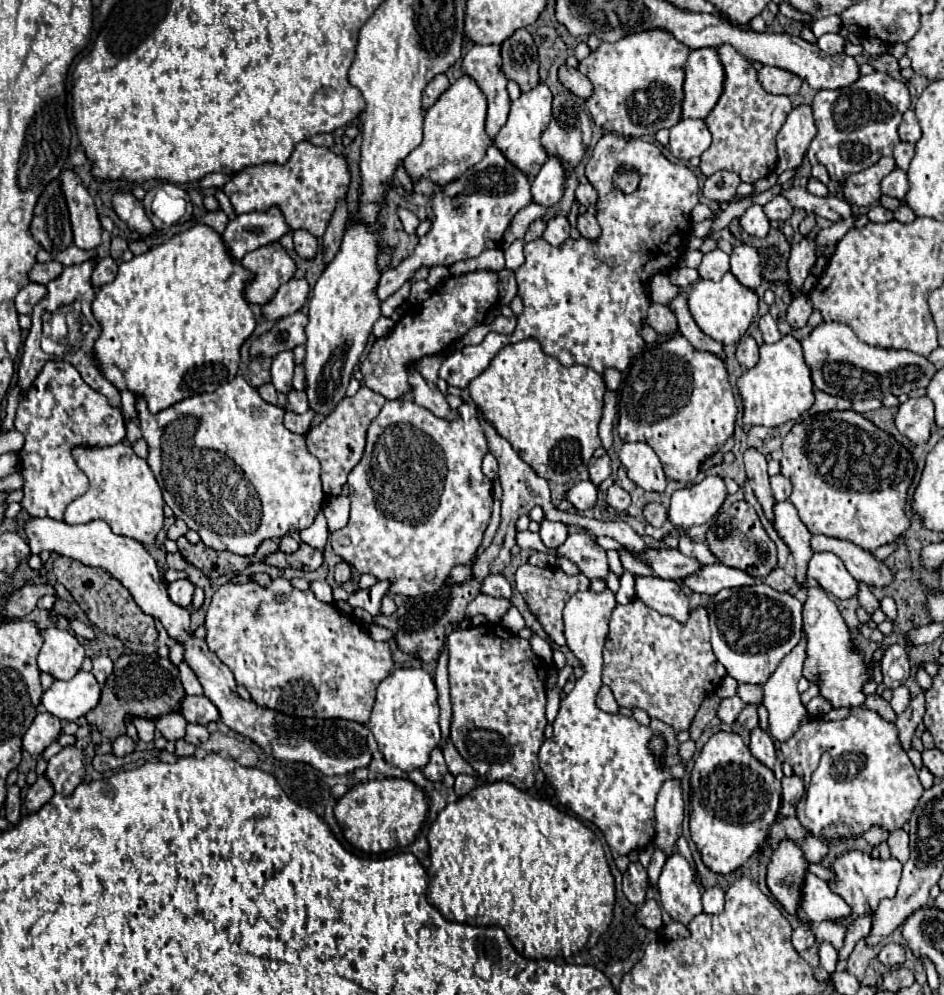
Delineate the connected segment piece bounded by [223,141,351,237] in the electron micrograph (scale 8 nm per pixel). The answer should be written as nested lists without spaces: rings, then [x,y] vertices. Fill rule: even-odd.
[[[301,141],[287,163],[267,163],[243,169],[233,175],[233,179],[223,187],[223,191],[233,201],[235,213],[267,211],[271,207],[277,207],[291,229],[307,229],[315,237],[323,237],[337,201],[345,199],[347,195],[349,183],[351,173],[345,157],[335,155],[327,147],[315,147],[309,141]]]

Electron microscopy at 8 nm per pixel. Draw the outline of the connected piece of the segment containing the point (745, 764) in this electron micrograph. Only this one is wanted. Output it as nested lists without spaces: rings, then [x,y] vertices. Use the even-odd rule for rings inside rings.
[[[719,731],[701,749],[691,771],[691,839],[707,869],[727,875],[747,863],[777,821],[781,785],[773,771],[759,763],[737,733]]]

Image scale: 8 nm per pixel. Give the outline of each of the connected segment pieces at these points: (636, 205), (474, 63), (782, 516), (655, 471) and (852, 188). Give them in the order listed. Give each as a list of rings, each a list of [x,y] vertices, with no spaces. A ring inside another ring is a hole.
[[[605,133],[593,151],[585,167],[585,175],[589,183],[597,189],[597,221],[601,227],[601,235],[597,239],[567,239],[561,247],[551,247],[543,237],[525,243],[525,263],[515,271],[517,275],[517,295],[523,301],[523,313],[517,317],[517,327],[511,335],[489,331],[483,343],[467,345],[461,351],[451,353],[441,369],[439,377],[447,381],[447,385],[455,385],[465,389],[477,375],[481,375],[491,359],[507,345],[519,343],[523,339],[537,339],[545,355],[555,357],[561,365],[569,367],[575,363],[587,365],[597,373],[603,373],[609,367],[617,371],[625,371],[631,359],[641,353],[645,341],[641,337],[641,329],[647,323],[647,311],[651,305],[647,285],[655,273],[669,273],[675,263],[683,257],[687,237],[691,233],[691,211],[699,203],[697,199],[697,177],[685,165],[671,163],[653,143],[647,143],[637,137],[621,137],[617,133]],[[637,171],[639,187],[633,193],[623,193],[613,185],[617,173]]]
[[[475,45],[461,61],[463,75],[469,75],[487,97],[487,135],[491,139],[505,125],[511,103],[507,95],[507,79],[499,65],[499,45]]]
[[[775,503],[773,505],[773,527],[779,533],[779,537],[789,545],[793,559],[795,559],[795,585],[799,589],[807,587],[807,563],[813,555],[811,549],[811,533],[807,531],[807,527],[799,521],[797,509],[789,503]]]
[[[623,443],[619,459],[627,467],[627,475],[635,485],[645,491],[665,491],[667,479],[661,461],[647,443]]]
[[[881,157],[875,165],[867,167],[865,171],[849,173],[845,177],[845,181],[841,183],[843,197],[851,205],[859,205],[859,207],[875,205],[881,197],[881,189],[879,189],[881,179],[887,173],[891,173],[891,169],[895,169],[895,159],[893,157]]]

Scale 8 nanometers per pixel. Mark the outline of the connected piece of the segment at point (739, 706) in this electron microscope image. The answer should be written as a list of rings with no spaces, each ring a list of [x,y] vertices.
[[[735,695],[735,697],[729,697],[729,699],[723,699],[723,701],[721,701],[717,715],[719,715],[719,719],[721,719],[723,723],[731,725],[745,707],[747,707],[747,703],[743,703],[743,701]]]

